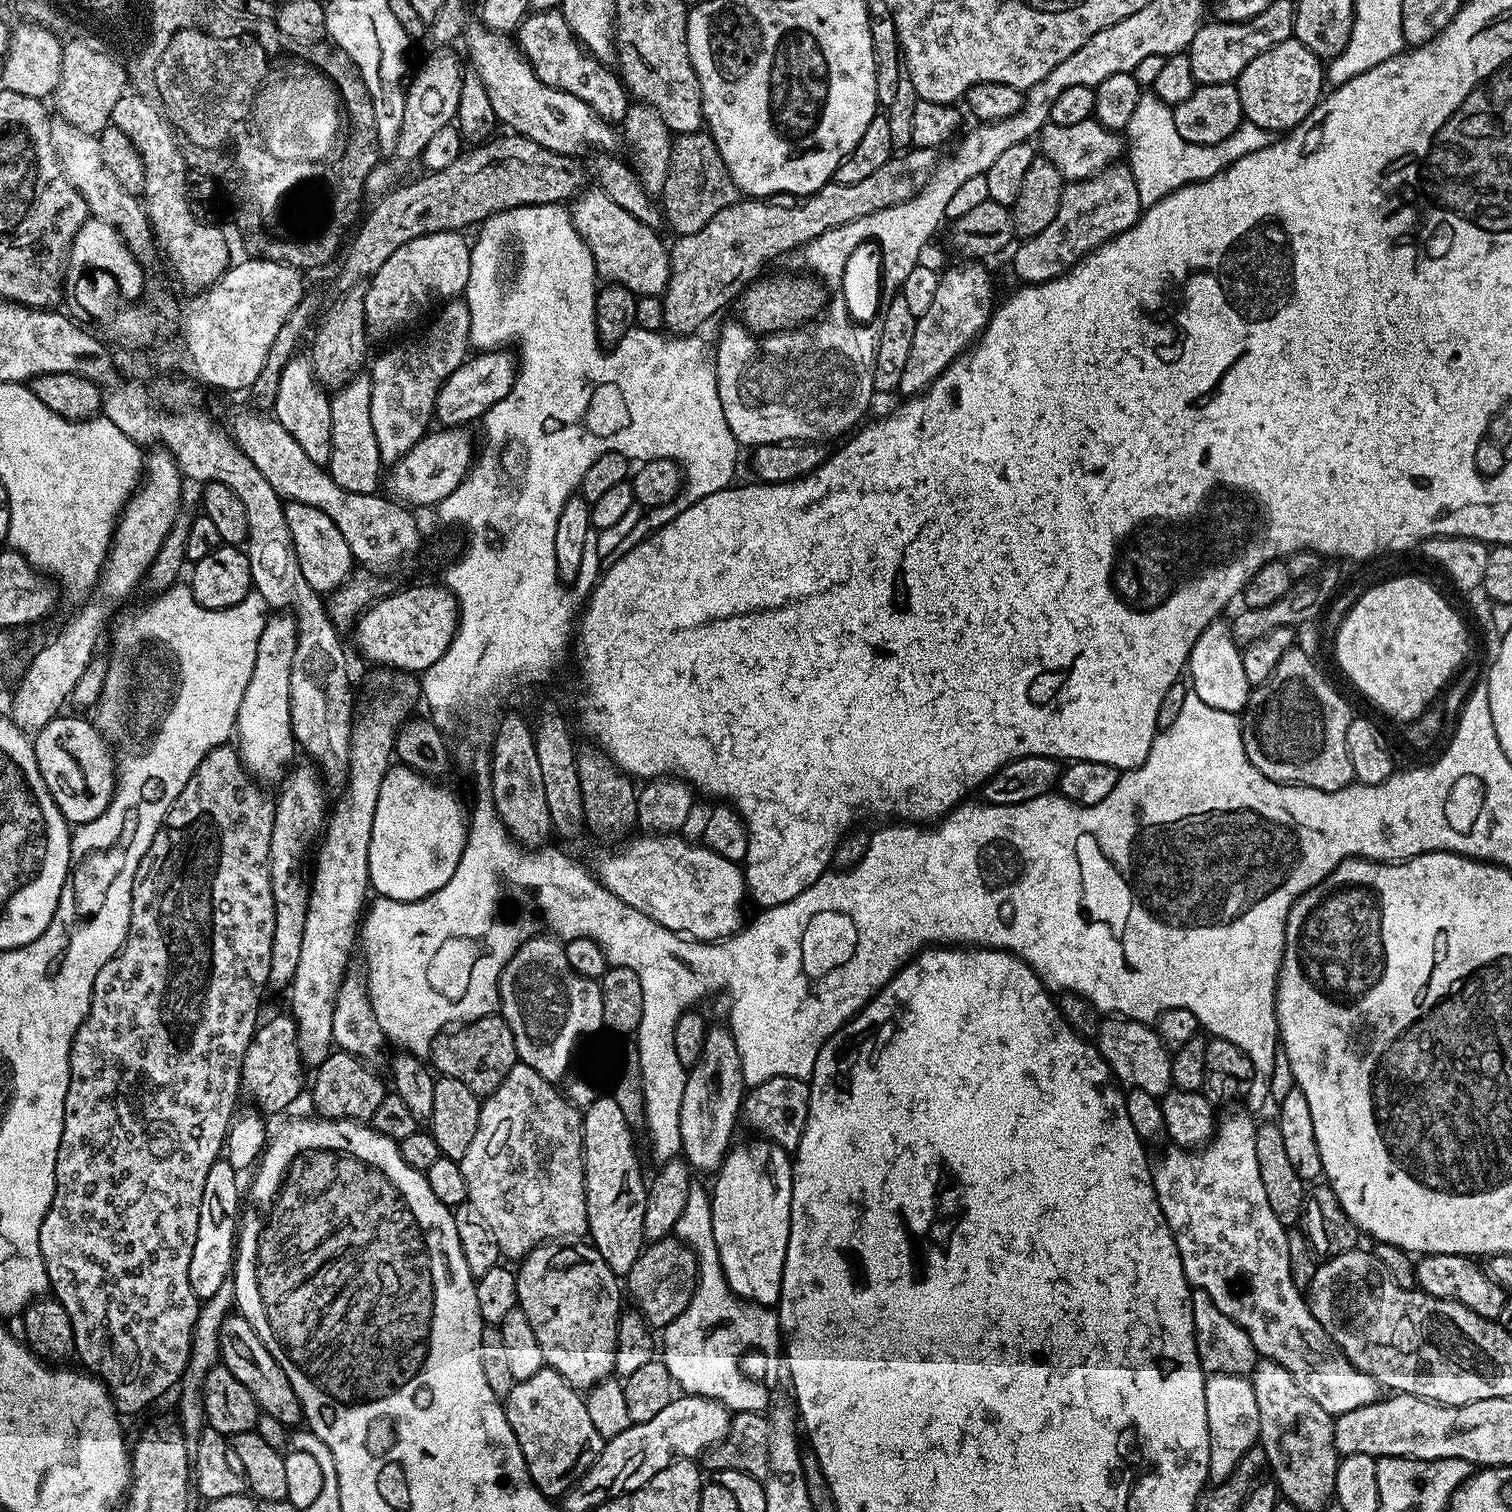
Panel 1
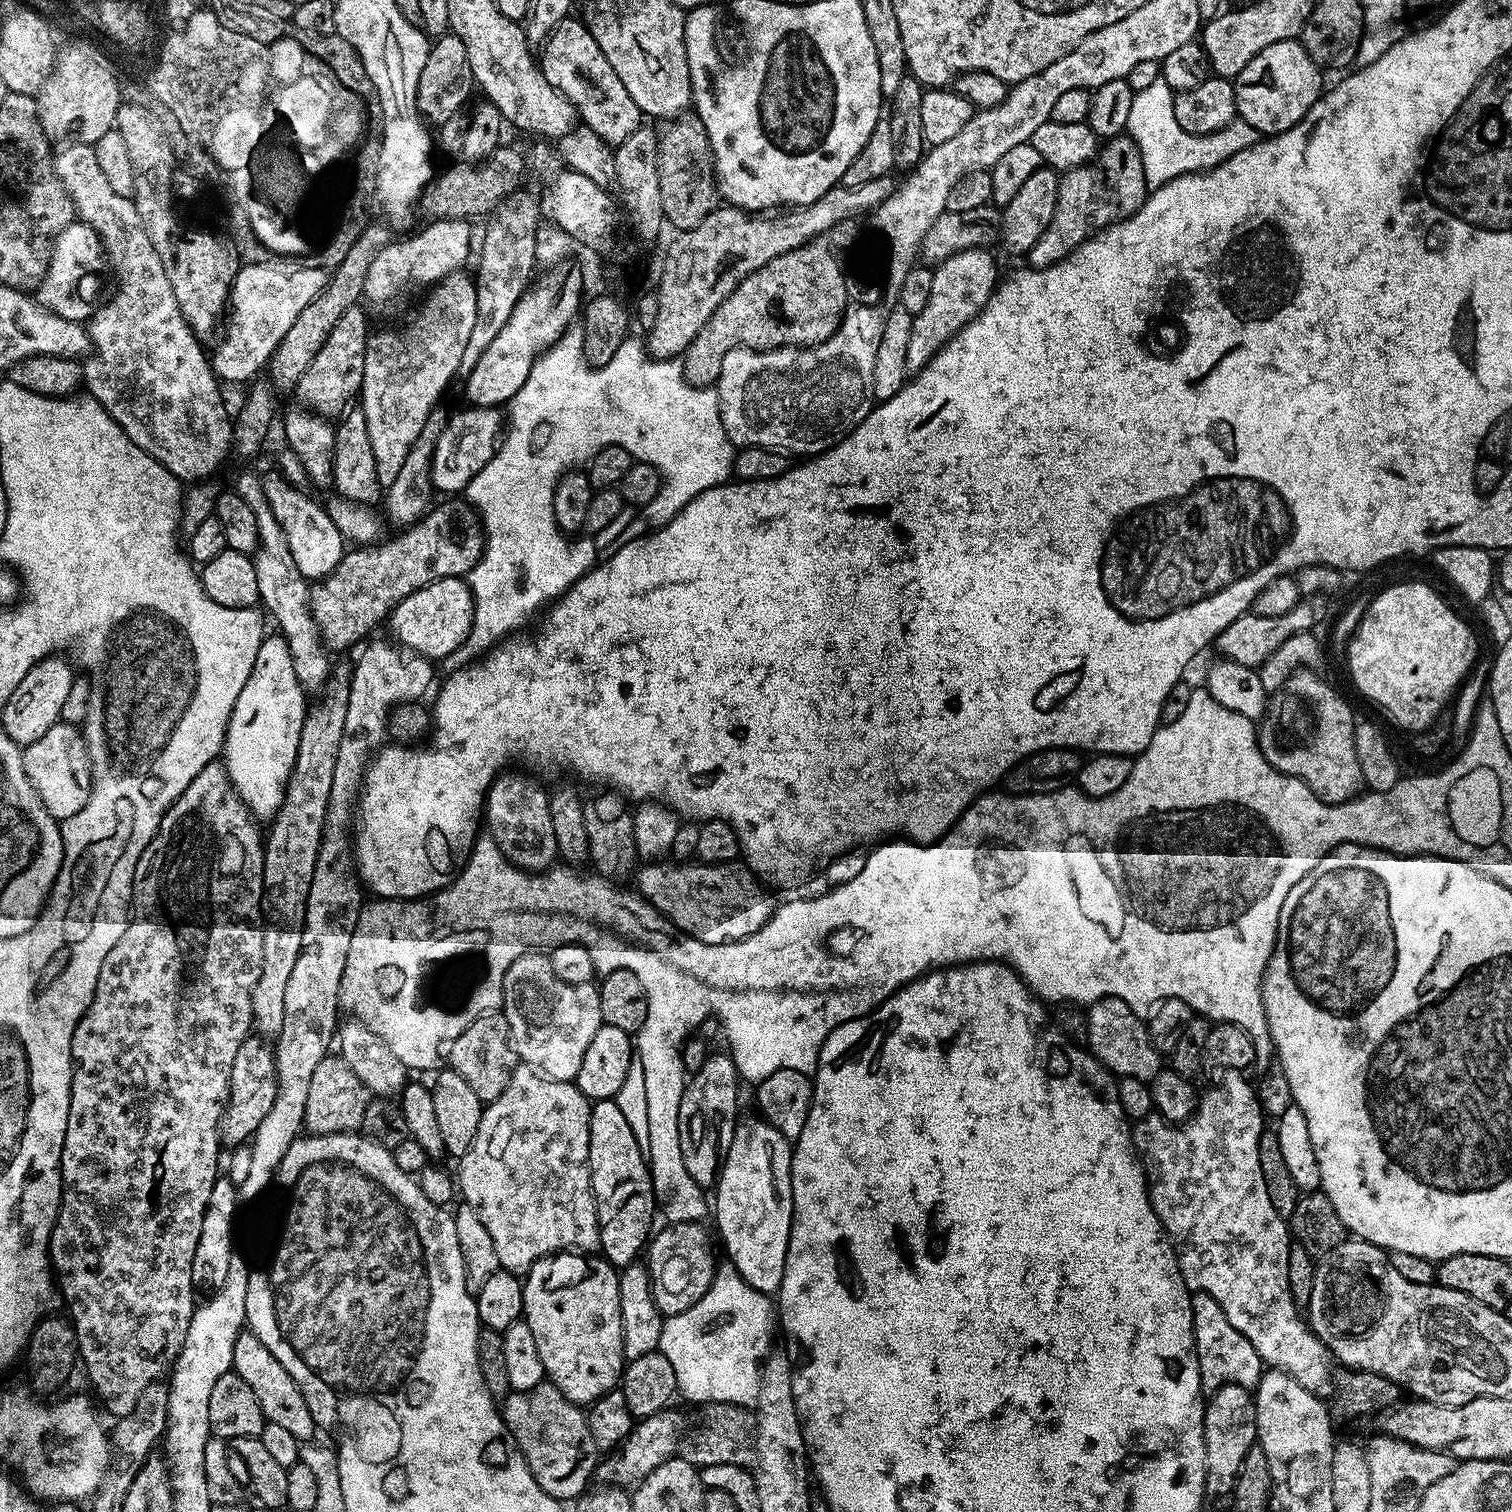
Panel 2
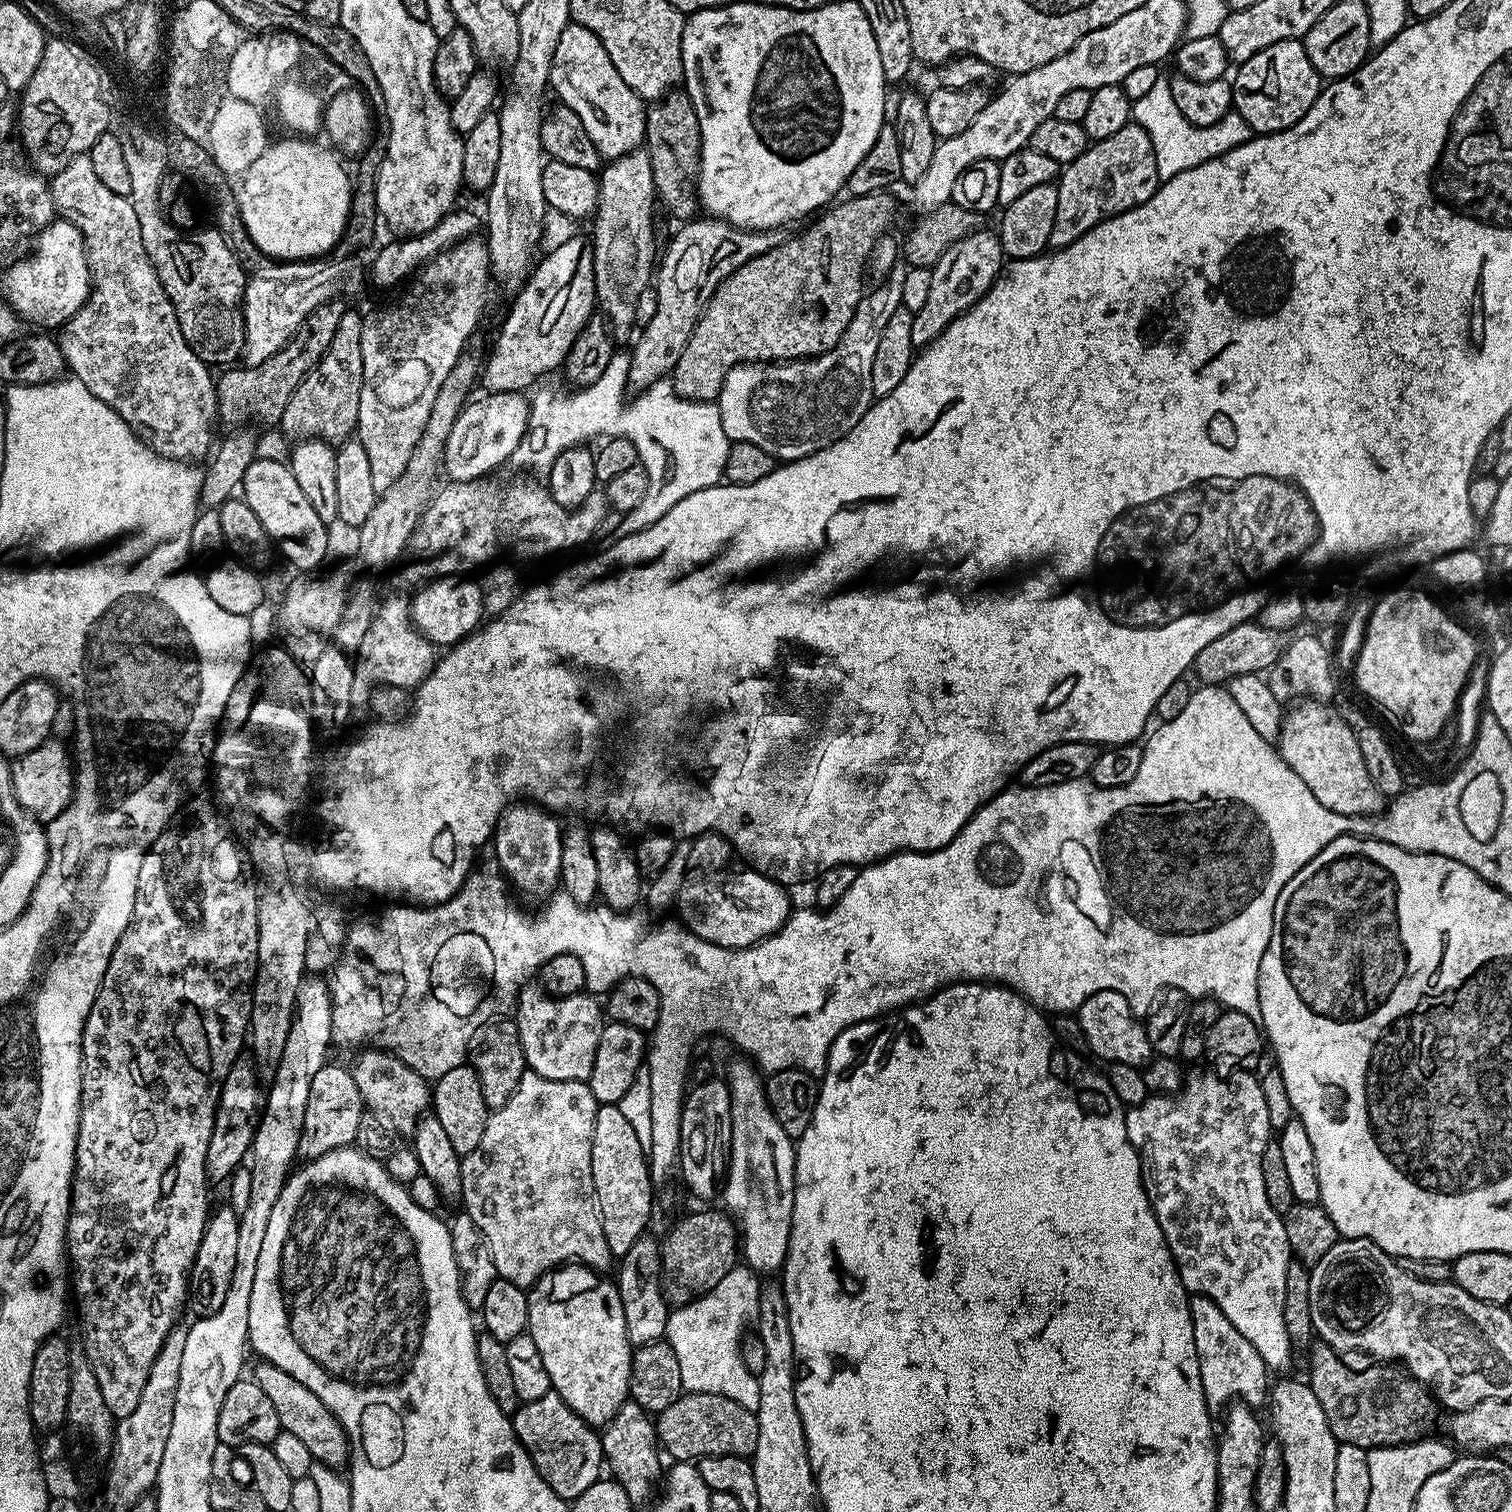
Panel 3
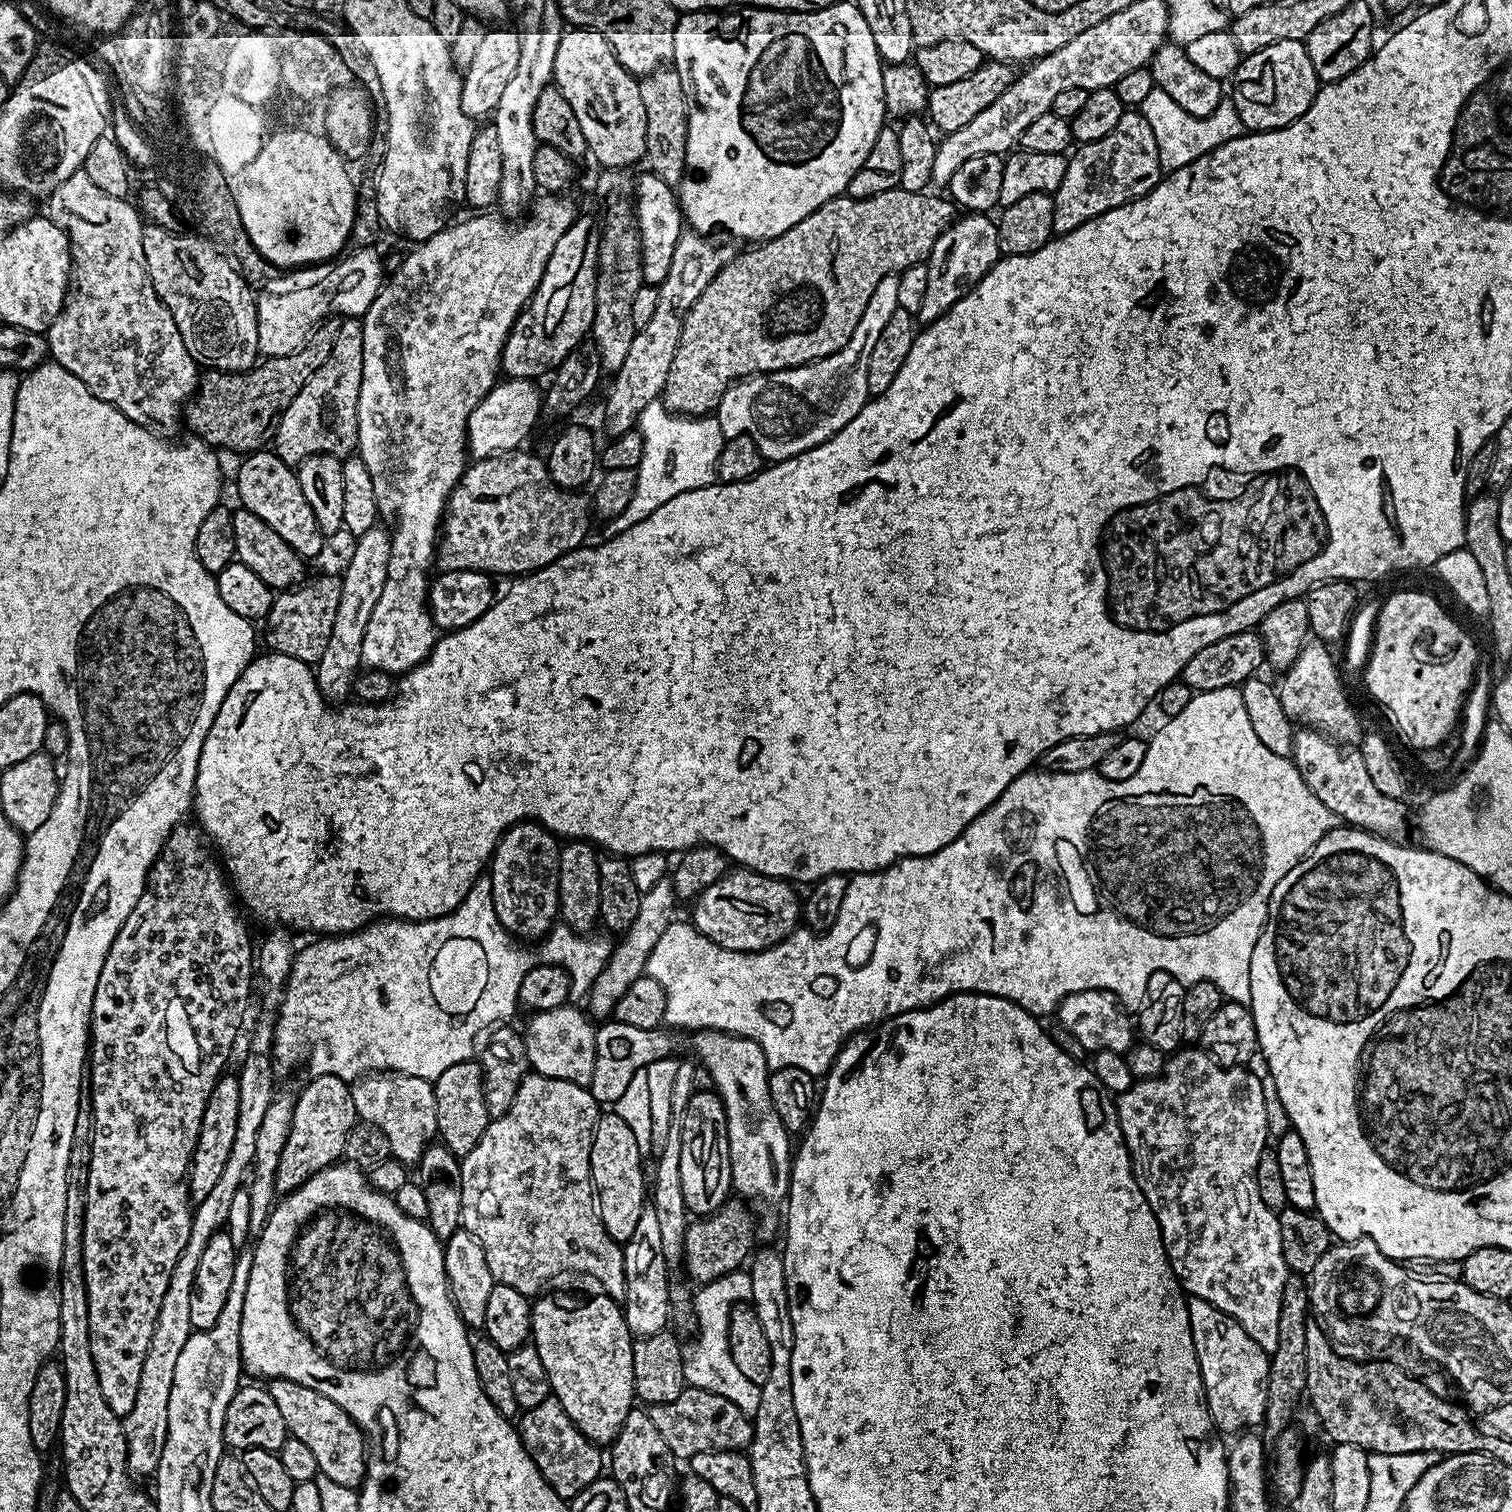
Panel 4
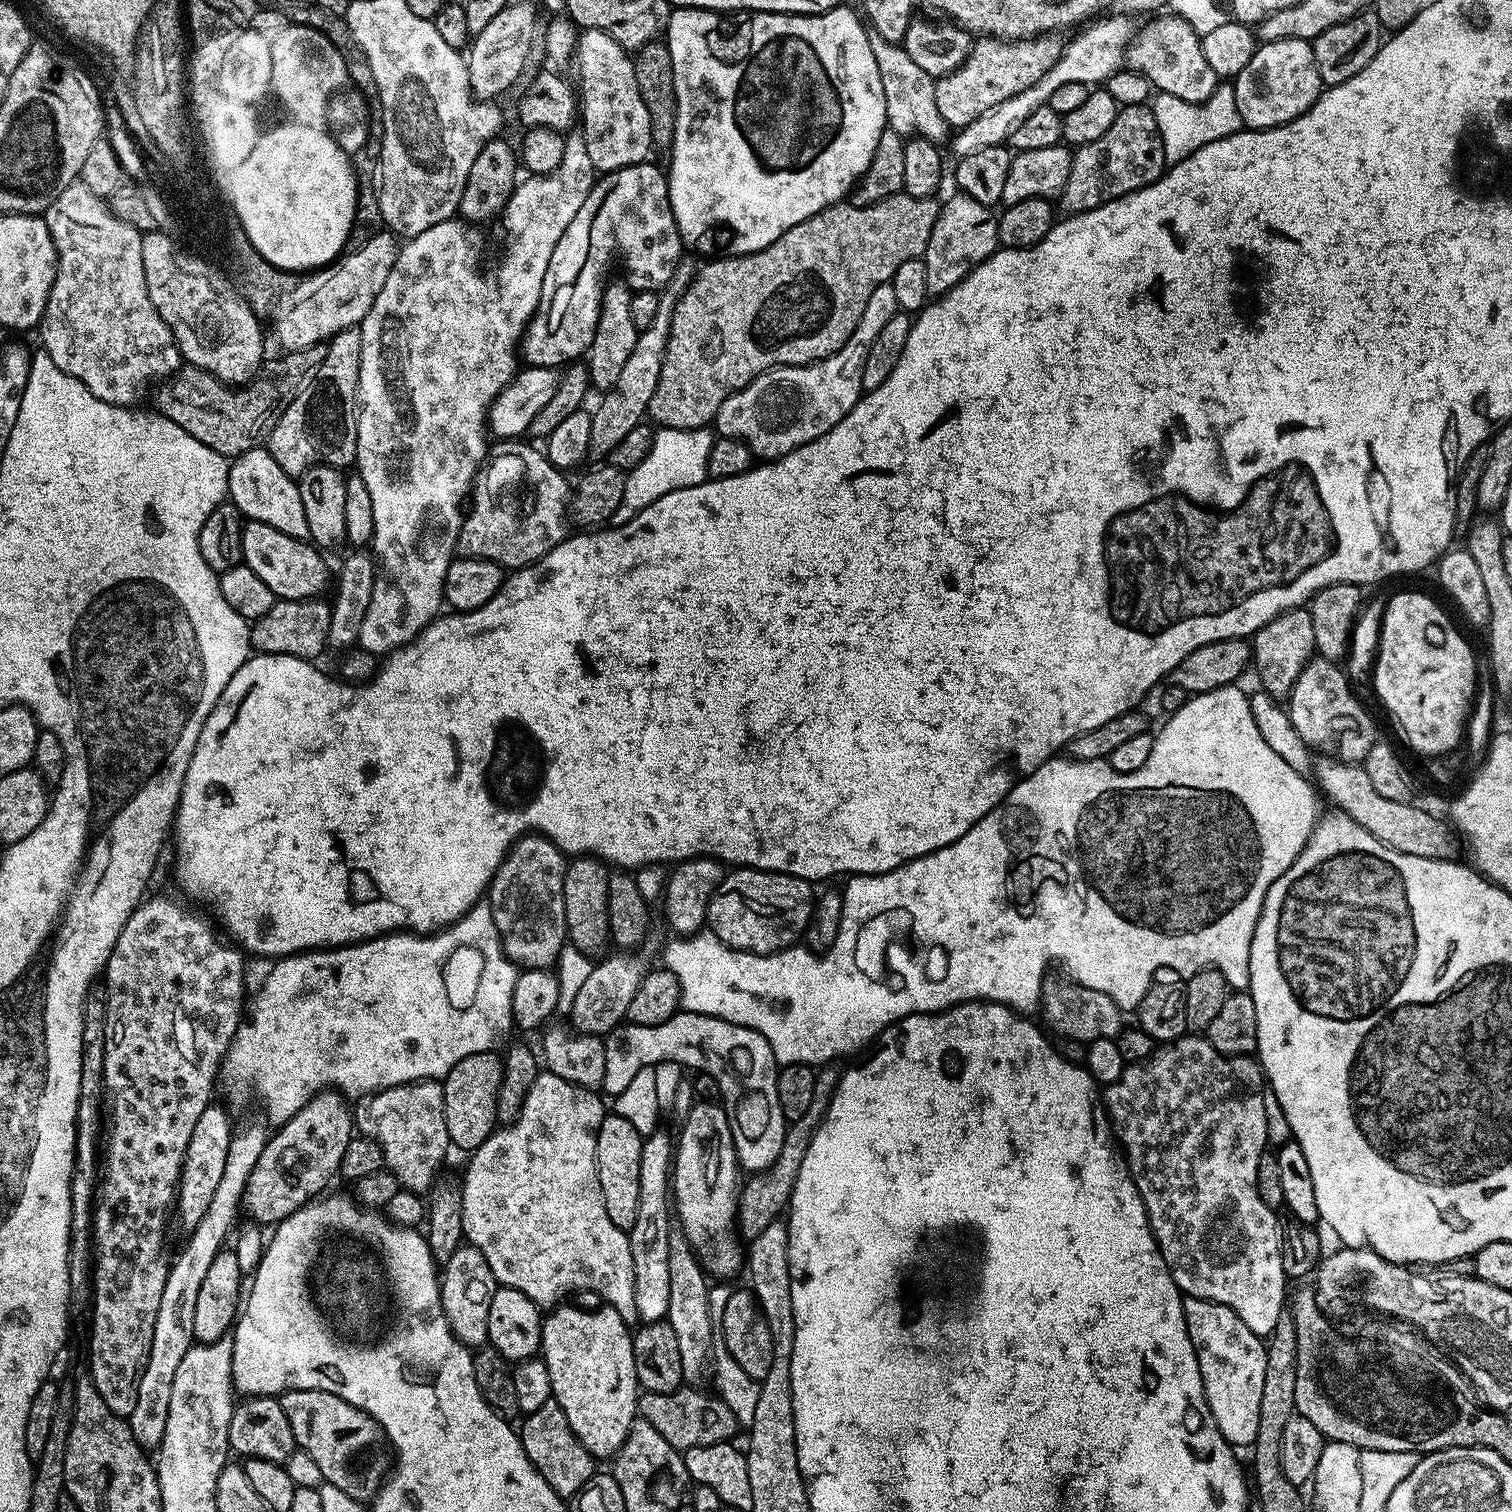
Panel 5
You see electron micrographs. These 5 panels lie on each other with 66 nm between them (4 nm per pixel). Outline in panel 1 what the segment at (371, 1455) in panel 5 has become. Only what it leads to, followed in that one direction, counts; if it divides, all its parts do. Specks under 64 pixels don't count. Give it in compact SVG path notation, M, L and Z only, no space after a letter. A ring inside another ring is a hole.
M230 1314L222 1322L220 1360L223 1367L227 1368L230 1374L234 1374L234 1378L238 1382L242 1382L242 1386L246 1386L246 1390L250 1390L250 1394L254 1394L256 1407L263 1415L278 1418L278 1422L282 1422L285 1426L296 1426L292 1424L301 1423L300 1399L294 1394L282 1366L278 1366L278 1362L272 1357L270 1350L266 1350L266 1346L258 1338L254 1326L250 1326L250 1322L244 1316Z

